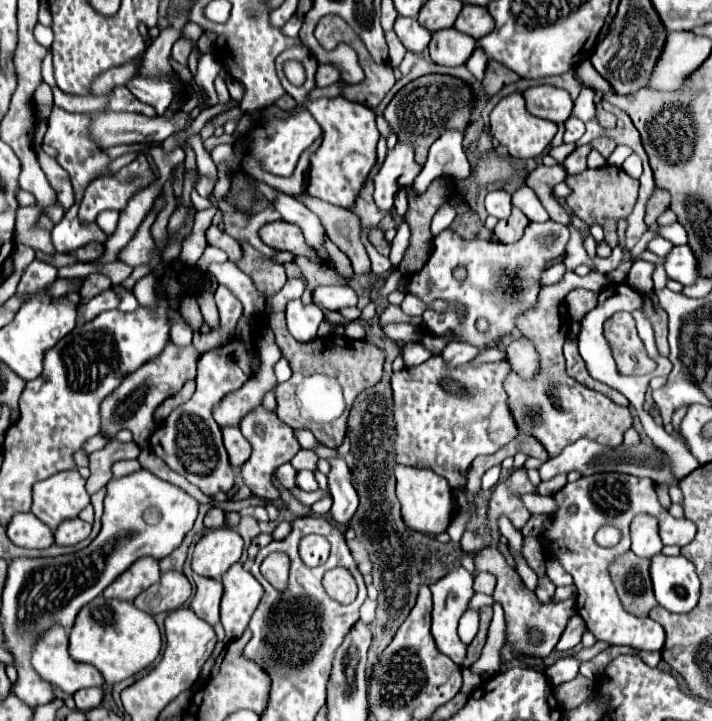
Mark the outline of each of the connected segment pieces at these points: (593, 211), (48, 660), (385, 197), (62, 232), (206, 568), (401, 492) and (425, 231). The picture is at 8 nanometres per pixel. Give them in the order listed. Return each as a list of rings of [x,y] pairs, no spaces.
[[[604,166],[604,168],[598,168],[598,170],[584,170],[578,176],[568,176],[566,184],[572,190],[570,196],[566,198],[566,204],[570,206],[570,210],[578,218],[582,218],[589,227],[594,222],[602,224],[602,228],[604,228],[604,240],[610,244],[610,248],[616,248],[620,244],[618,230],[616,230],[618,220],[626,218],[632,212],[632,208],[636,204],[636,198],[638,198],[638,186],[640,186],[640,182],[634,180],[634,178],[630,178],[622,168]]]
[[[58,626],[58,630],[50,630],[50,634],[46,634],[46,638],[42,638],[34,648],[32,666],[38,674],[66,694],[74,694],[82,688],[104,686],[102,674],[92,664],[80,664],[70,658],[68,638],[62,634],[66,634],[66,630]]]
[[[398,142],[392,150],[388,150],[380,172],[374,178],[374,200],[378,208],[392,210],[394,194],[400,190],[400,186],[410,184],[420,174],[420,170],[422,166],[414,162],[412,142]]]
[[[74,204],[70,210],[66,210],[64,218],[54,226],[52,230],[52,246],[56,252],[70,252],[76,250],[88,242],[104,242],[106,236],[98,226],[80,226],[78,222],[78,206]]]
[[[216,528],[202,536],[194,548],[192,570],[200,576],[220,580],[222,574],[240,560],[244,542],[232,528]]]
[[[398,466],[394,470],[396,474],[396,494],[402,504],[402,520],[408,528],[424,534],[442,534],[446,532],[450,520],[456,514],[454,508],[454,498],[452,498],[452,488],[446,478],[434,474],[428,468],[408,468],[408,466]]]
[[[434,180],[428,190],[412,198],[408,196],[408,212],[406,220],[410,226],[410,244],[405,255],[398,266],[402,275],[409,275],[418,272],[426,264],[431,253],[433,241],[430,232],[430,220],[436,214],[438,206],[446,202],[446,186],[442,186],[442,180]]]

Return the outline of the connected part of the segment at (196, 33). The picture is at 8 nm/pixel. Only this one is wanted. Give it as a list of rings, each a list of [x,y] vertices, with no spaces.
[[[188,22],[188,24],[184,26],[184,30],[182,30],[182,38],[190,40],[190,42],[194,44],[194,50],[196,50],[196,52],[198,52],[196,44],[198,44],[200,36],[202,36],[202,28],[200,28],[200,26],[196,26],[196,24],[192,24],[192,22]]]

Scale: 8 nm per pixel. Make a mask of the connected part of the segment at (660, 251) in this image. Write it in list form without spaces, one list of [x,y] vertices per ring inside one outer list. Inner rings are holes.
[[[656,236],[656,238],[648,244],[648,250],[650,250],[650,252],[654,252],[656,256],[666,256],[672,248],[674,248],[674,244],[672,244],[672,242],[668,242],[668,240],[666,240],[666,238],[662,238],[662,236]]]

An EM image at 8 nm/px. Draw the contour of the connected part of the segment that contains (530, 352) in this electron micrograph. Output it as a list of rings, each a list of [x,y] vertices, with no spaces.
[[[526,338],[512,340],[506,348],[508,360],[512,362],[512,368],[522,376],[522,378],[532,378],[538,370],[538,356],[534,346]]]

